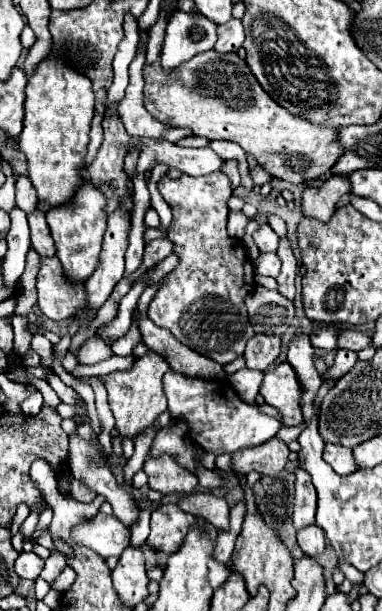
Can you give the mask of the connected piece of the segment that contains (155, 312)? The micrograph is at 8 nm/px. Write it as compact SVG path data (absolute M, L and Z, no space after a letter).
M213 172L209 176L189 176L181 174L179 178L169 178L167 174L157 182L157 188L163 200L173 210L173 222L169 226L167 238L173 242L173 254L179 256L179 264L167 274L159 290L155 292L147 316L161 328L167 328L179 342L197 350L199 354L213 358L219 364L229 364L243 354L249 338L255 336L253 326L247 318L245 296L255 286L253 264L247 258L245 246L227 234L227 200L233 194L231 182L223 172Z

